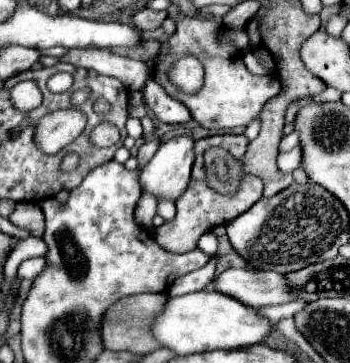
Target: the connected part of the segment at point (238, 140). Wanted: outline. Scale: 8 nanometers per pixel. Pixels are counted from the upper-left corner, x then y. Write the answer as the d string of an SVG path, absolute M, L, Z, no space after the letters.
M215 135L215 137L207 137L207 139L199 139L195 141L195 163L193 163L193 173L191 173L191 181L185 189L185 193L177 199L177 215L173 221L163 223L161 227L157 227L155 233L155 241L171 251L171 253L187 253L189 249L197 247L197 241L203 233L211 231L217 225L227 225L229 221L233 221L235 217L239 217L241 213L245 213L247 209L251 209L261 197L263 197L263 181L259 177L253 175L243 175L241 183L239 183L239 191L231 193L231 195L223 195L213 191L207 185L207 173L205 173L205 163L203 163L203 155L207 149L211 147L225 147L233 157L241 159L245 155L245 149L249 145L249 139L245 135Z

